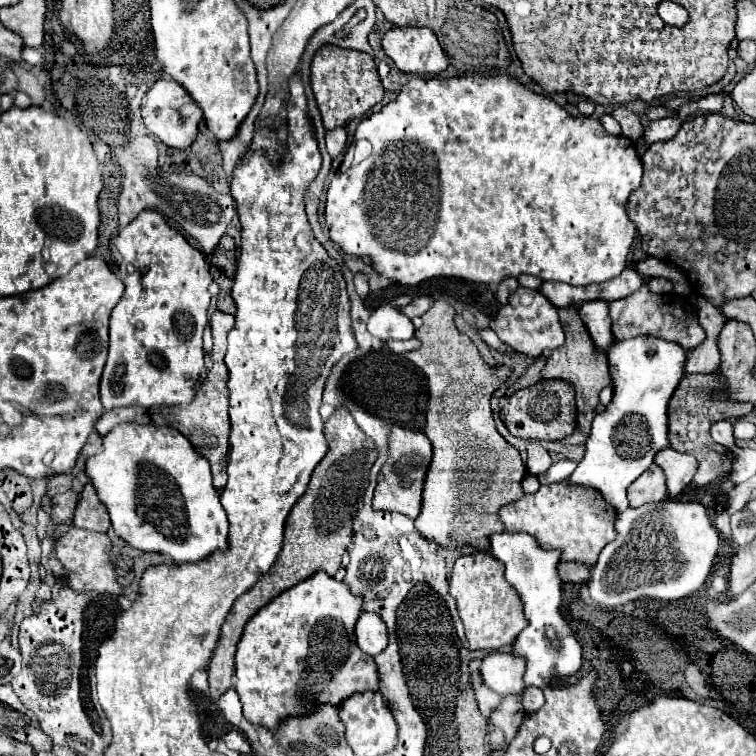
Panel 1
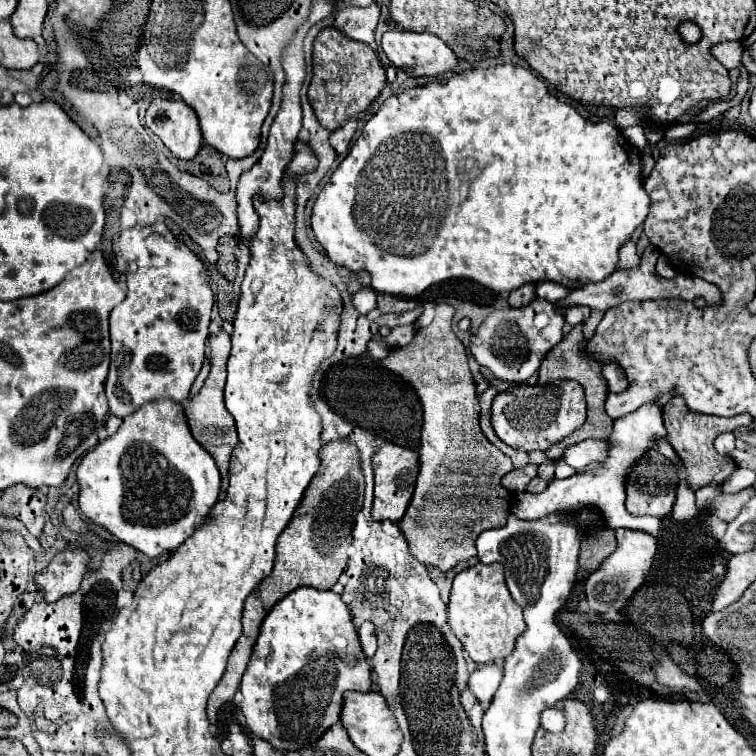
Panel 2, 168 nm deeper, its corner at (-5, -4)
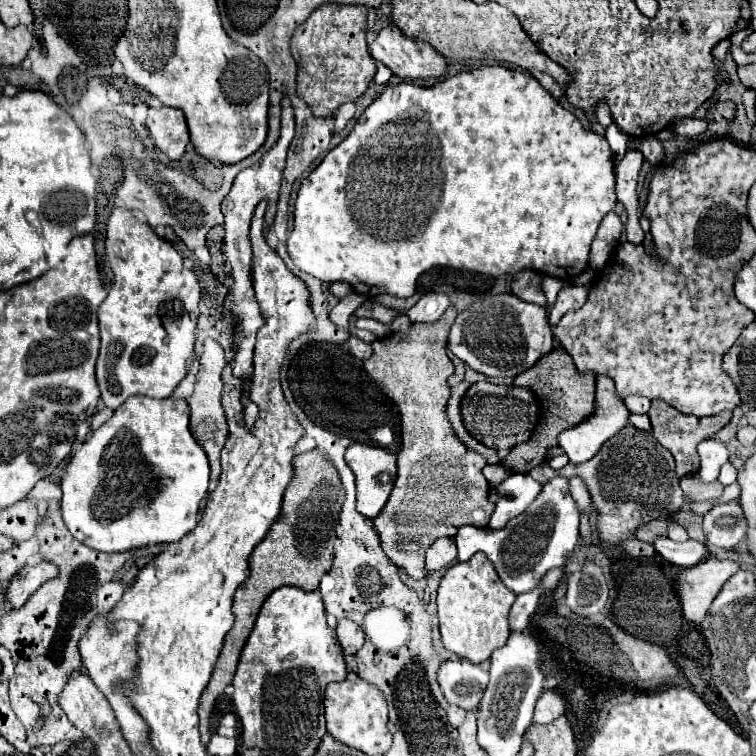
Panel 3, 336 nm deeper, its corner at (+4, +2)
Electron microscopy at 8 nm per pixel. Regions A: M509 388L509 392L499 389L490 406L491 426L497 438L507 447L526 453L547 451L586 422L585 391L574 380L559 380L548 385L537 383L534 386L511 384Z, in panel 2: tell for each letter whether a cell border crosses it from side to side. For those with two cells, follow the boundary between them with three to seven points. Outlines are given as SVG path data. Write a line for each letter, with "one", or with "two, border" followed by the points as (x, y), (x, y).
A: one

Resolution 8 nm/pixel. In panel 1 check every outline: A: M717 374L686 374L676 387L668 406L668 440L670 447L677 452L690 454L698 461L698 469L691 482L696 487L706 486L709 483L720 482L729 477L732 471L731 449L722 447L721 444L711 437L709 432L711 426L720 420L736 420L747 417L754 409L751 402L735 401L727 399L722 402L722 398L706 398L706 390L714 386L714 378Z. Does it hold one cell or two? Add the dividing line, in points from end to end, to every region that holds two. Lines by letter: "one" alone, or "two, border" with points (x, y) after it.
A: one

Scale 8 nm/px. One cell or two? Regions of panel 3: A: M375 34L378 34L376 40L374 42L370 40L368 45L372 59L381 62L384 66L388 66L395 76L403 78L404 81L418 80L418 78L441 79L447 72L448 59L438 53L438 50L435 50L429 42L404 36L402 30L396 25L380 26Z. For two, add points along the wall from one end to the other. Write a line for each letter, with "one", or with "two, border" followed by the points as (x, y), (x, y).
A: one

